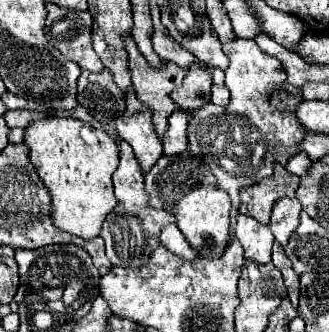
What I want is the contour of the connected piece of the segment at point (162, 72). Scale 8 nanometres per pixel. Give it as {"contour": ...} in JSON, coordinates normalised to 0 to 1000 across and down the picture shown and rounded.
{"contour":[[[380,114],[380,145],[392,157],[392,211],[416,295],[465,325],[465,373],[483,416],[495,416],[508,392],[508,355],[538,325],[538,313],[514,295],[514,277],[550,259],[562,217],[538,193],[508,193],[502,181],[489,205],[465,205],[435,181],[435,163],[410,139],[404,114]]]}

